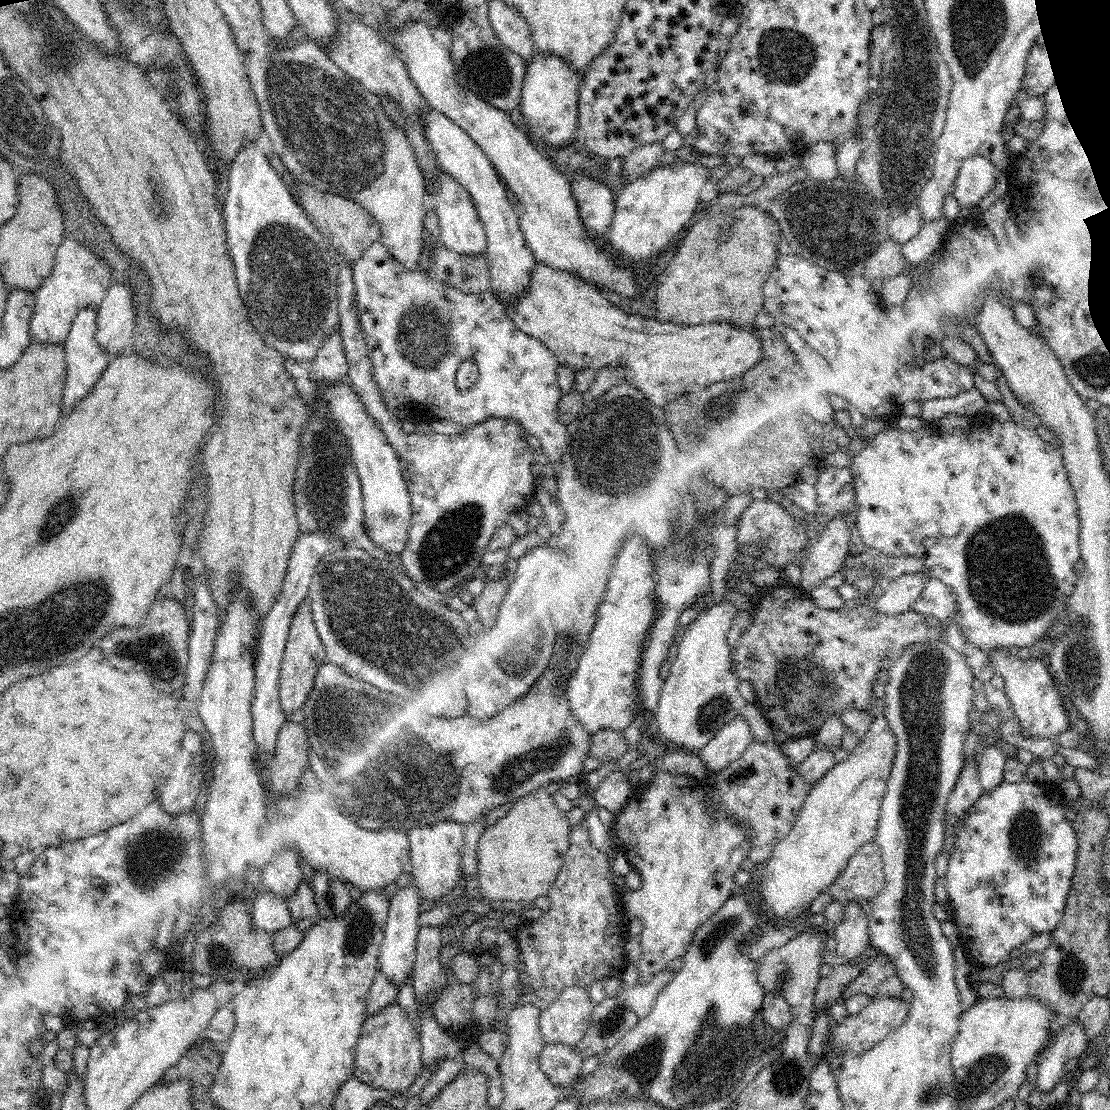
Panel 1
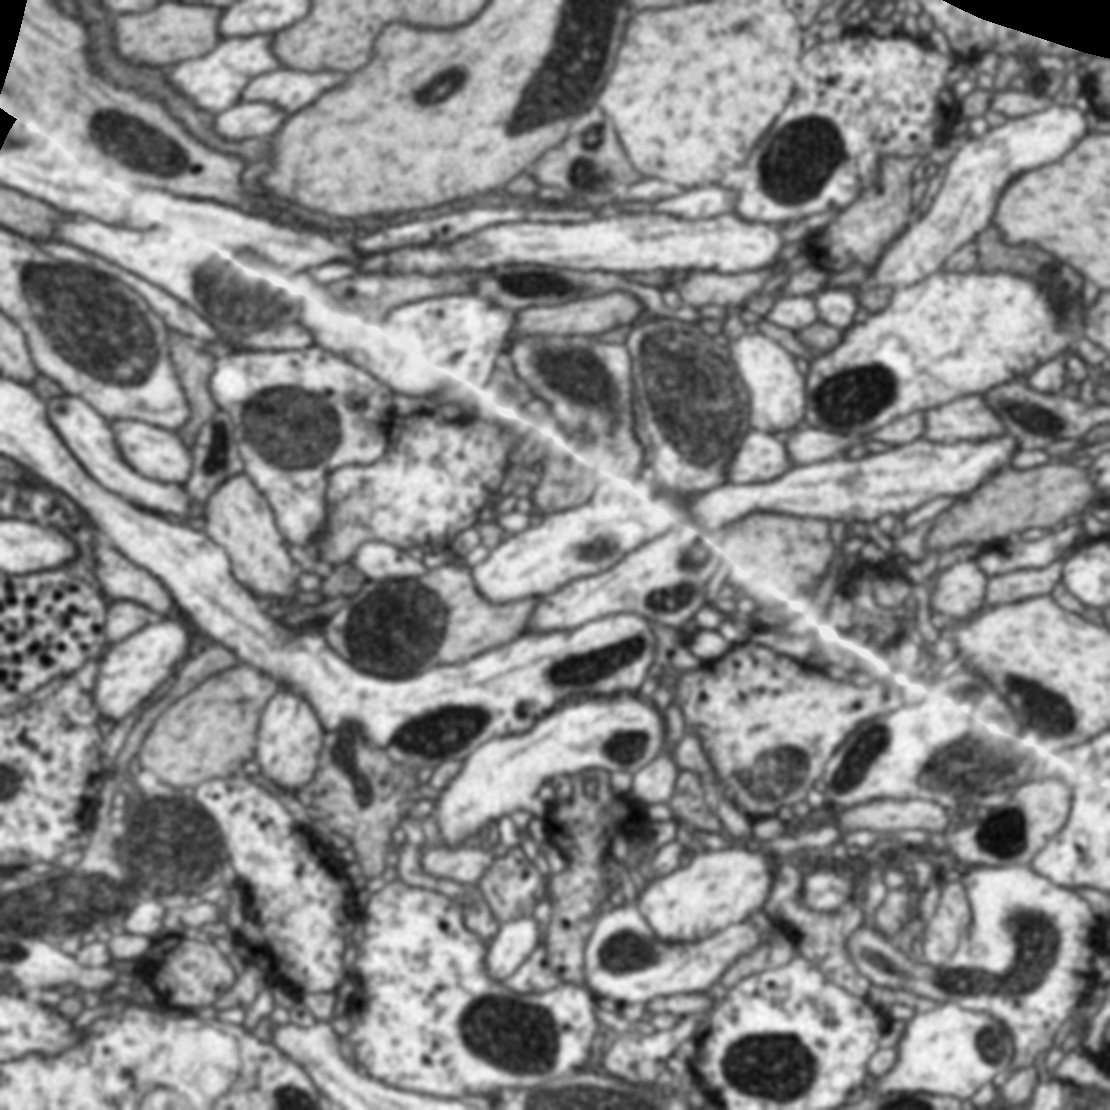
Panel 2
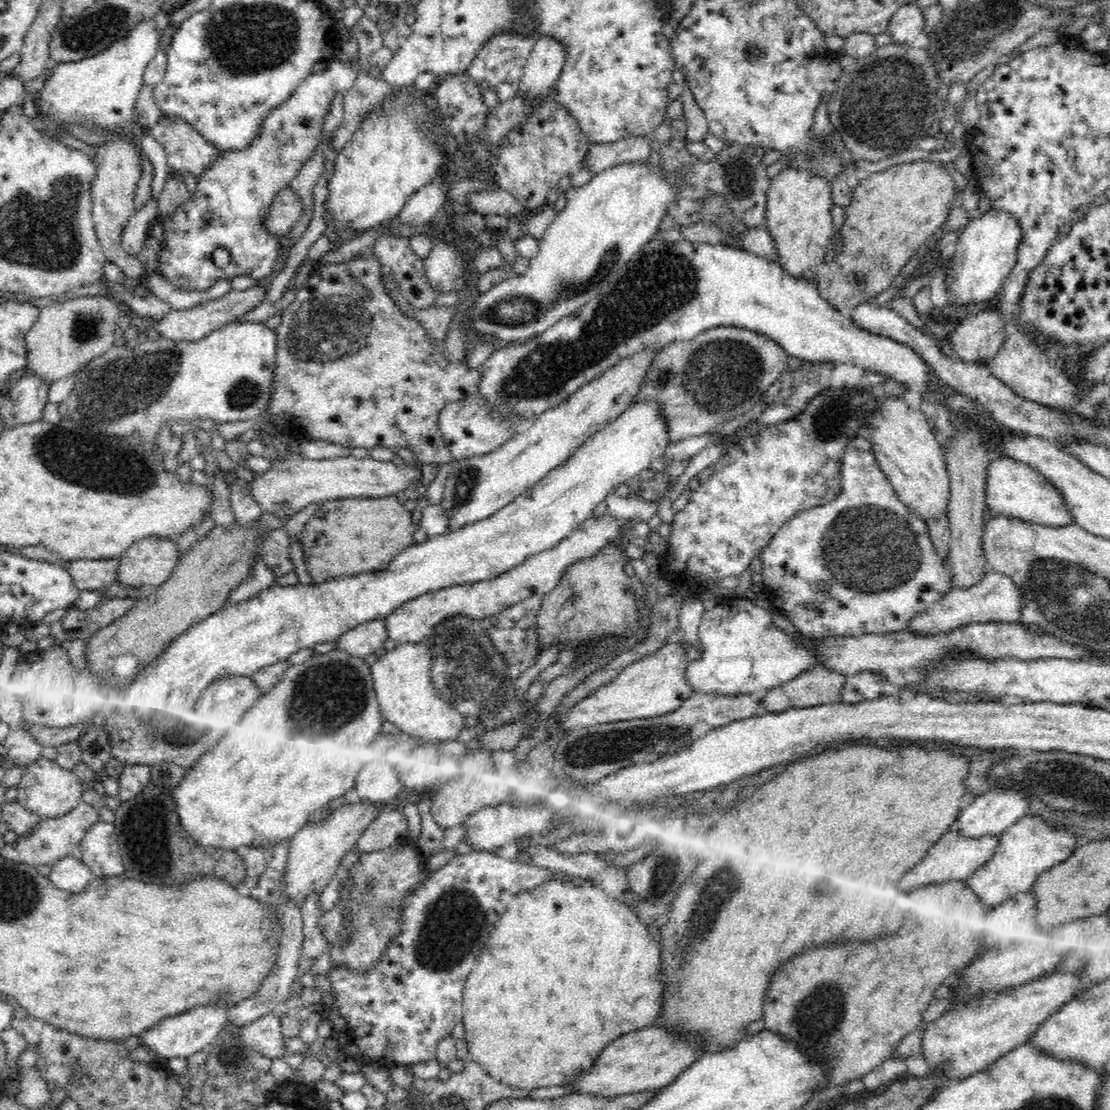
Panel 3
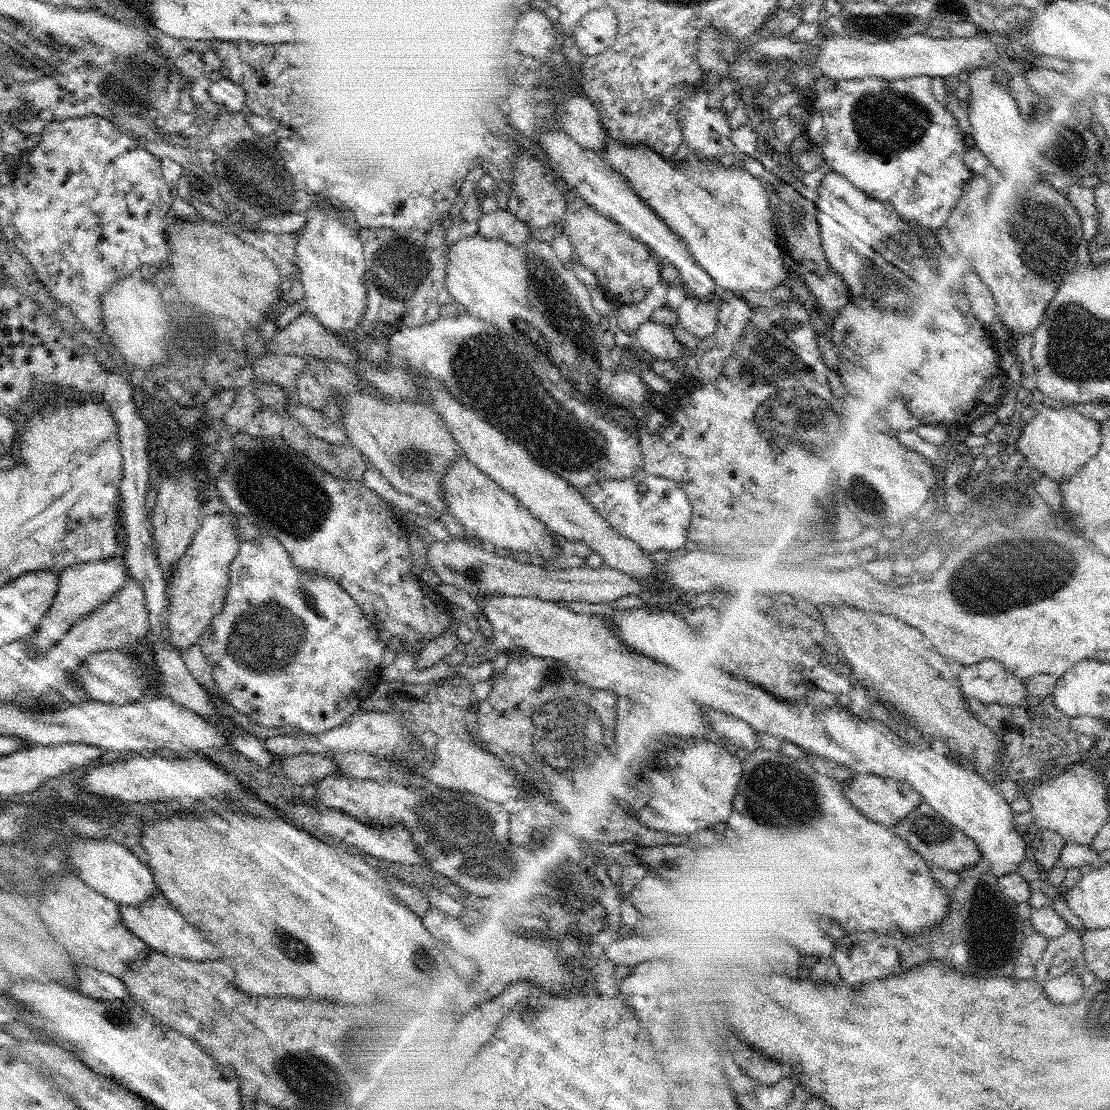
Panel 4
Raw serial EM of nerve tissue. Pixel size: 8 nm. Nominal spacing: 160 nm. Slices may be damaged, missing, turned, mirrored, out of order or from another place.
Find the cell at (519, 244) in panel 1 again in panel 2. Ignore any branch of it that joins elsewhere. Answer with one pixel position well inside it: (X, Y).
(85, 431)

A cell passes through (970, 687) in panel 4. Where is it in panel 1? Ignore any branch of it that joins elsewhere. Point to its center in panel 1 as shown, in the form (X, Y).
(568, 1015)

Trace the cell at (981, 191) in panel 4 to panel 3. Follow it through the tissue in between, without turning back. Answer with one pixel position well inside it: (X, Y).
(187, 152)

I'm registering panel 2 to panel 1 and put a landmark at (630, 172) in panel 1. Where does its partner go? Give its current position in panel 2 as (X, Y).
(129, 629)

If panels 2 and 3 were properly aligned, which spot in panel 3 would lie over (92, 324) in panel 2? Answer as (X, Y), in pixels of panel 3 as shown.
(1082, 603)

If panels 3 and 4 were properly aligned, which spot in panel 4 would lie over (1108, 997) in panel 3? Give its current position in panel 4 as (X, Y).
(44, 1077)

